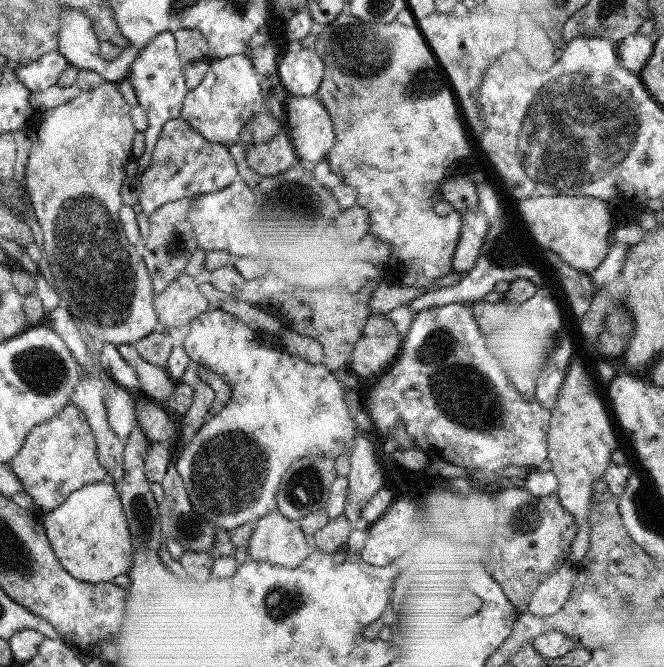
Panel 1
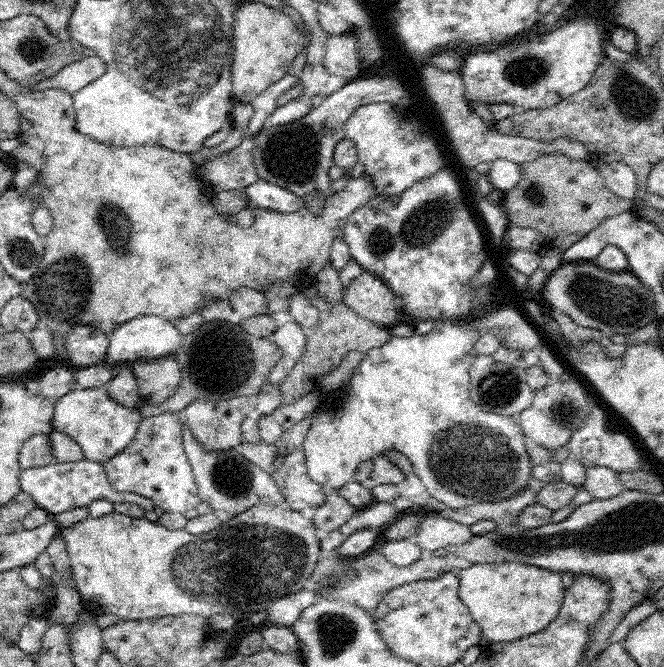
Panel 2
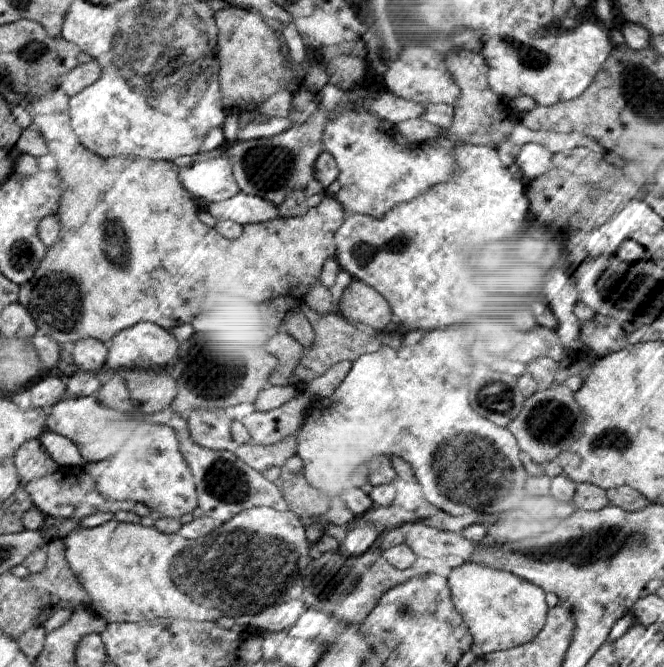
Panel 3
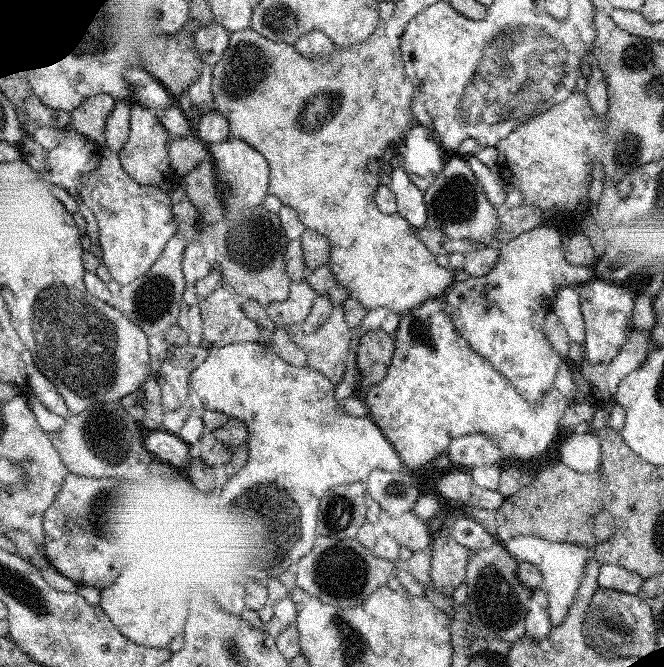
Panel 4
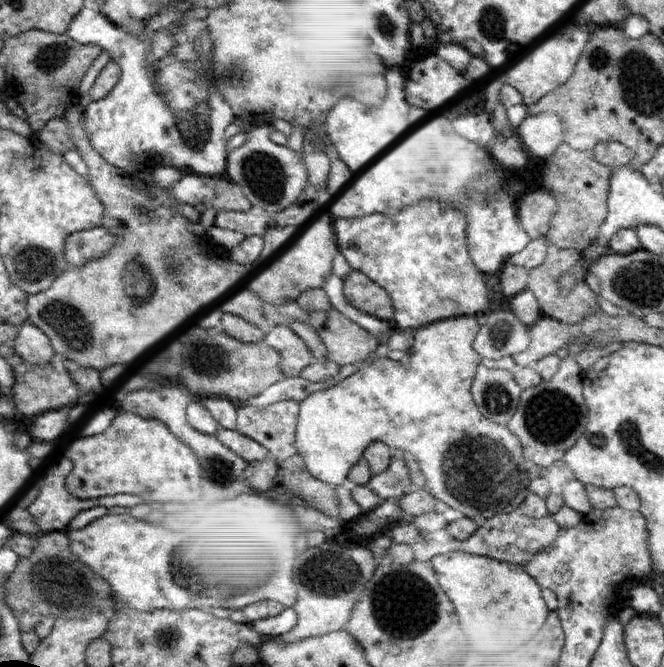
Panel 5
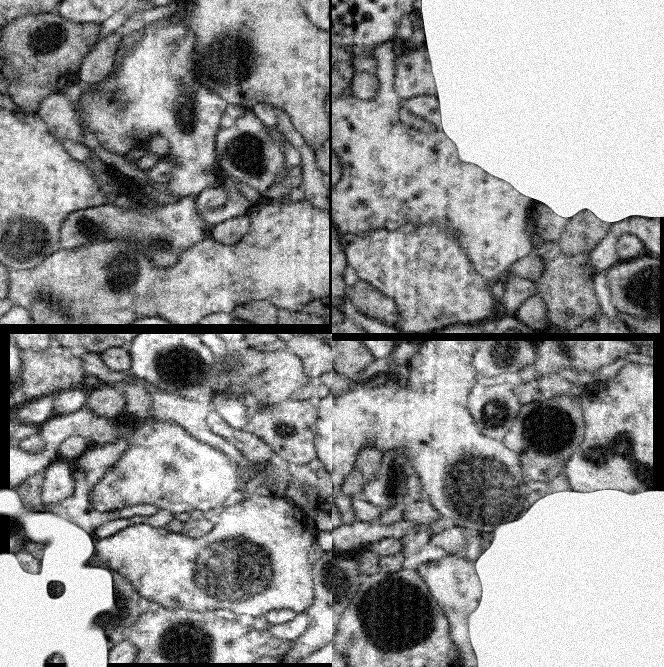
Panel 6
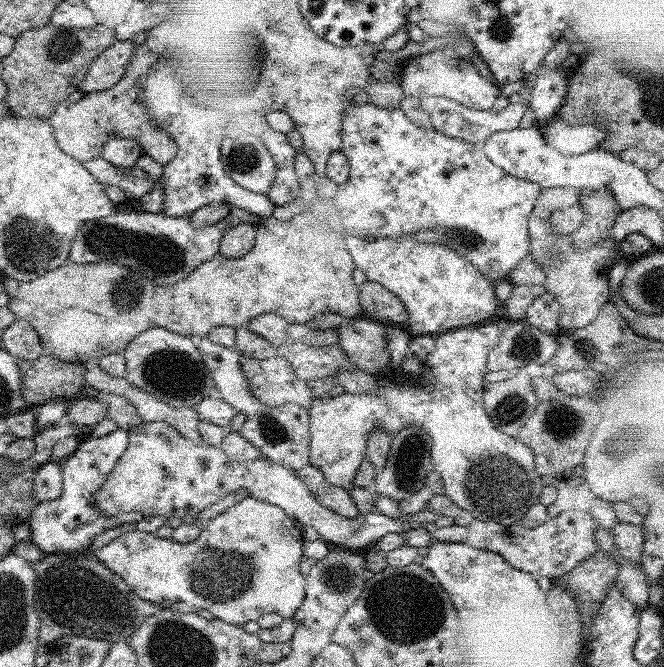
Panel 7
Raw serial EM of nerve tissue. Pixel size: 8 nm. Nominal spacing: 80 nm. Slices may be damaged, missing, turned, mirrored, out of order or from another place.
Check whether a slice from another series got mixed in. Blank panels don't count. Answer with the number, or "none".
none

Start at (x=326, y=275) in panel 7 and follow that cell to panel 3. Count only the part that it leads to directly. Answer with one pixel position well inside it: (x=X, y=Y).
(x=132, y=250)

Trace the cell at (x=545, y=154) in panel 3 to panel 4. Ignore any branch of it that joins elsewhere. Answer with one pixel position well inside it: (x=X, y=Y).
(x=583, y=454)

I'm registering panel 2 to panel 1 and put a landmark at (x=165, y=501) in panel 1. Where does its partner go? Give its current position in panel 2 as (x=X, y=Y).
(x=487, y=521)

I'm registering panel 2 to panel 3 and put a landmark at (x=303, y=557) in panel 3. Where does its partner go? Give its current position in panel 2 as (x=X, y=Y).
(x=308, y=554)

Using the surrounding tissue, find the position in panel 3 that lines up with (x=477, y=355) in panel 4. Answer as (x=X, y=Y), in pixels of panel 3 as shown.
(x=410, y=210)

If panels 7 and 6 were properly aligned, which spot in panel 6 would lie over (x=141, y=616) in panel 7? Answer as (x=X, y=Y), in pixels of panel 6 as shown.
(x=151, y=612)

